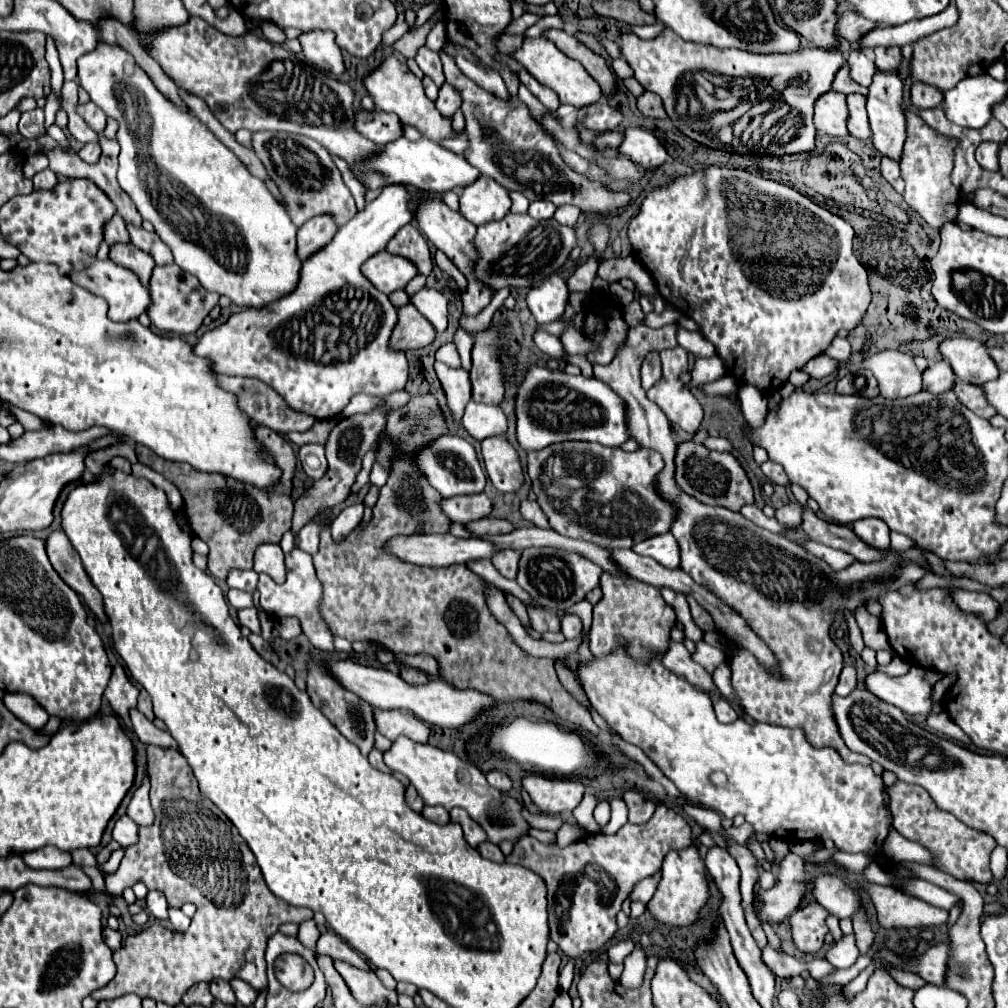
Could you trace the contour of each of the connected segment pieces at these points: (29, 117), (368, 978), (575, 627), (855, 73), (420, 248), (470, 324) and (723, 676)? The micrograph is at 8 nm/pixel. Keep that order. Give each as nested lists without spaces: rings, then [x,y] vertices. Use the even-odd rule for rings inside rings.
[[[37,107],[31,111],[25,111],[20,116],[18,131],[24,137],[40,137],[46,133],[45,115],[42,108]]]
[[[336,961],[336,969],[344,977],[344,981],[350,987],[352,995],[360,1003],[364,1003],[364,1005],[370,1005],[370,1003],[378,1003],[378,1005],[396,1003],[396,991],[388,991],[380,983],[380,979],[376,977],[374,971],[356,969],[356,967],[352,967],[344,961]]]
[[[566,613],[566,615],[562,617],[562,633],[564,633],[564,637],[566,637],[566,639],[574,639],[574,637],[580,635],[580,631],[582,631],[582,621],[580,621],[580,617]]]
[[[852,49],[848,53],[848,65],[850,65],[850,75],[856,83],[860,83],[864,87],[868,87],[872,83],[872,75],[876,71],[876,65],[860,49]]]
[[[404,225],[390,241],[386,251],[390,251],[392,255],[402,255],[406,259],[410,259],[420,273],[430,275],[432,271],[432,257],[430,257],[430,249],[428,243],[424,239],[424,235],[412,225]]]
[[[508,287],[498,289],[498,293],[490,301],[490,305],[484,307],[476,317],[468,317],[462,314],[459,319],[459,326],[465,328],[467,331],[474,332],[474,334],[486,329],[491,324],[494,314],[502,307],[502,303],[504,303],[504,299],[508,295],[510,295],[510,289]]]
[[[724,661],[714,673],[712,673],[712,677],[714,677],[714,683],[716,683],[716,687],[718,687],[718,691],[722,693],[722,697],[726,697],[726,701],[730,701],[738,711],[744,711],[742,709],[742,705],[738,703],[738,697],[734,695],[734,691],[732,691],[732,671],[730,671],[730,665]]]

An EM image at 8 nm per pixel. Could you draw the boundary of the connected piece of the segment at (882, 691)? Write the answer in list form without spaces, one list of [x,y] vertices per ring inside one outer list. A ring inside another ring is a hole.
[[[912,667],[902,677],[872,671],[866,675],[866,689],[880,701],[896,705],[906,715],[928,713],[934,701],[930,697],[930,685],[924,681],[924,673],[926,671],[920,667]]]

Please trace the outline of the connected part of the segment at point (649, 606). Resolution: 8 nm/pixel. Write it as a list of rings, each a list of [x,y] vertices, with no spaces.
[[[604,573],[604,577],[600,579],[600,589],[604,593],[604,597],[594,605],[594,621],[592,621],[592,635],[590,635],[590,651],[596,657],[604,657],[610,651],[616,649],[616,637],[622,635],[628,645],[630,651],[636,659],[648,659],[650,653],[654,651],[666,651],[668,649],[668,641],[670,641],[670,627],[676,621],[674,609],[670,605],[664,603],[660,591],[652,585],[644,585],[640,581],[620,581],[616,577],[608,577],[608,573]]]

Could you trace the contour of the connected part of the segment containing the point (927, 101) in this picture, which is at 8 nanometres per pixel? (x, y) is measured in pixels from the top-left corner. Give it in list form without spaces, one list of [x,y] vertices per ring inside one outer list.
[[[914,81],[912,85],[912,103],[920,109],[928,109],[928,107],[938,107],[944,101],[944,93],[940,89],[934,89],[928,83],[922,81]]]

